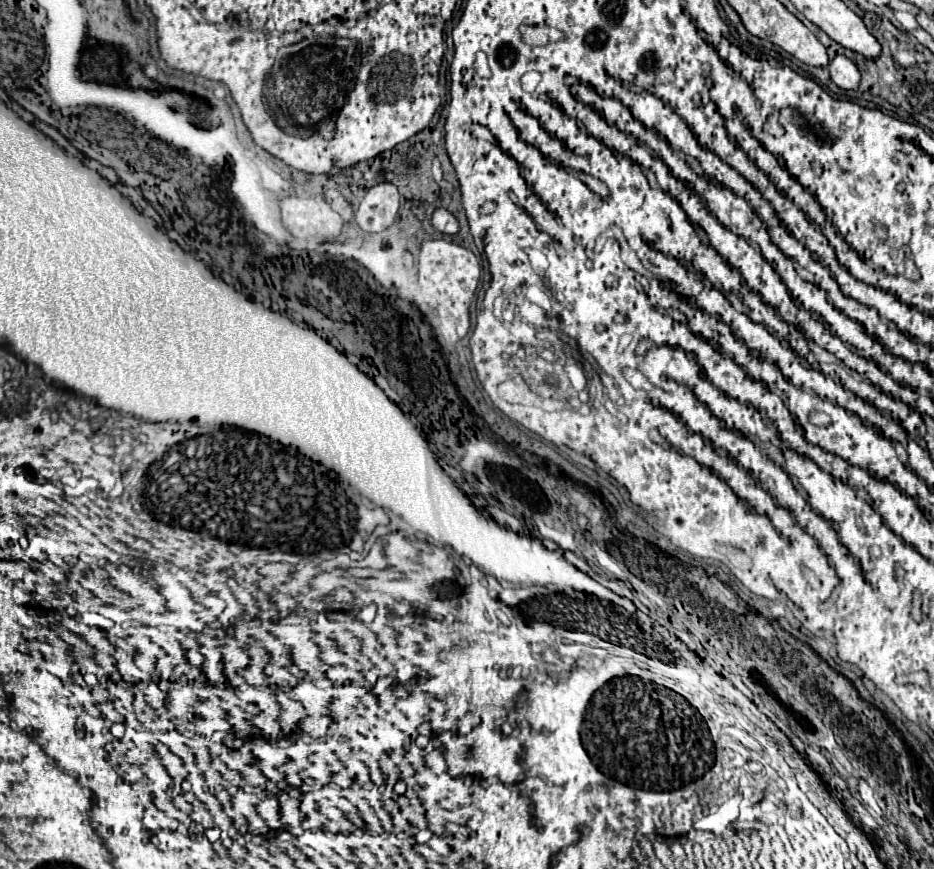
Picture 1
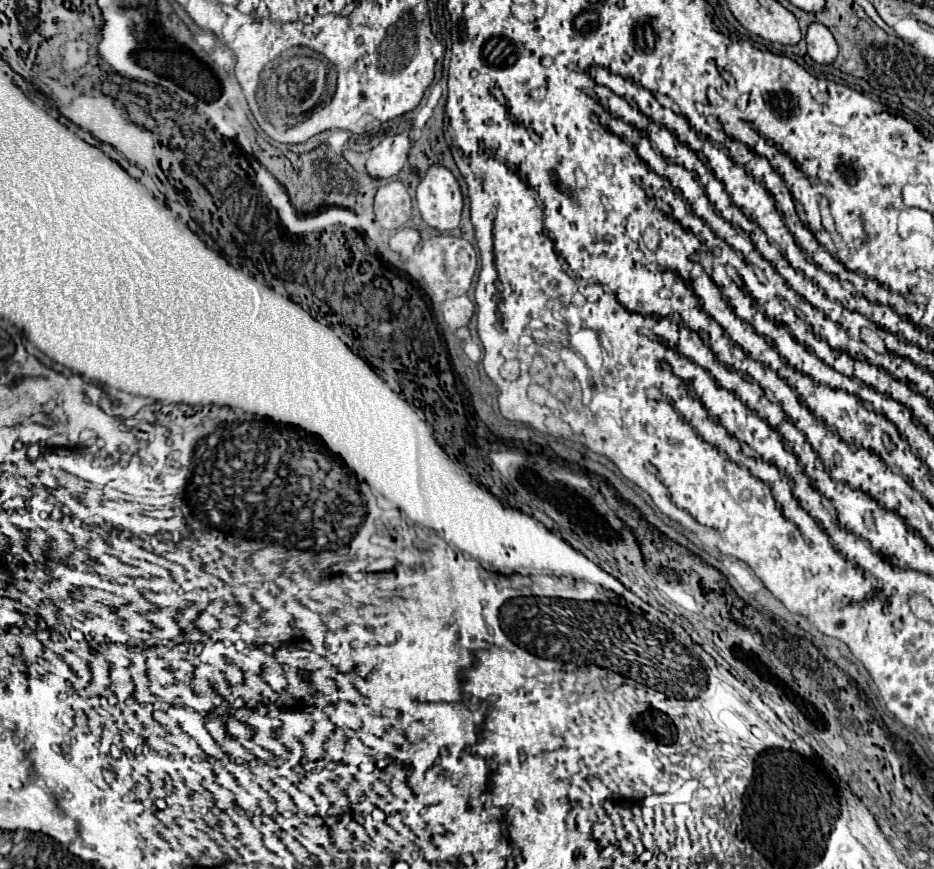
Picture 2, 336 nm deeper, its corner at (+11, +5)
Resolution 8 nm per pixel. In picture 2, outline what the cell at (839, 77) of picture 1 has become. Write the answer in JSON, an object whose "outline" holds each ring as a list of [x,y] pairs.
{"outline":[[[817,22],[809,24],[805,42],[807,42],[807,54],[811,56],[811,60],[819,64],[831,64],[835,60],[837,42],[829,32],[829,28],[825,28],[823,24],[817,24]]]}

